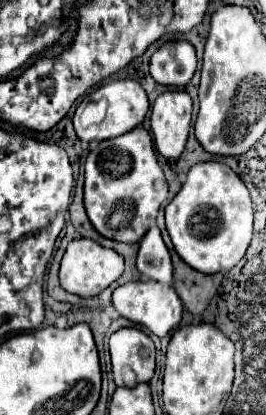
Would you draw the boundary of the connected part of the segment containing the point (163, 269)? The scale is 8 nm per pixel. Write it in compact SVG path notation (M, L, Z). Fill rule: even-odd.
M154 225L140 241L138 271L160 283L172 283L172 261L162 241L160 229Z

